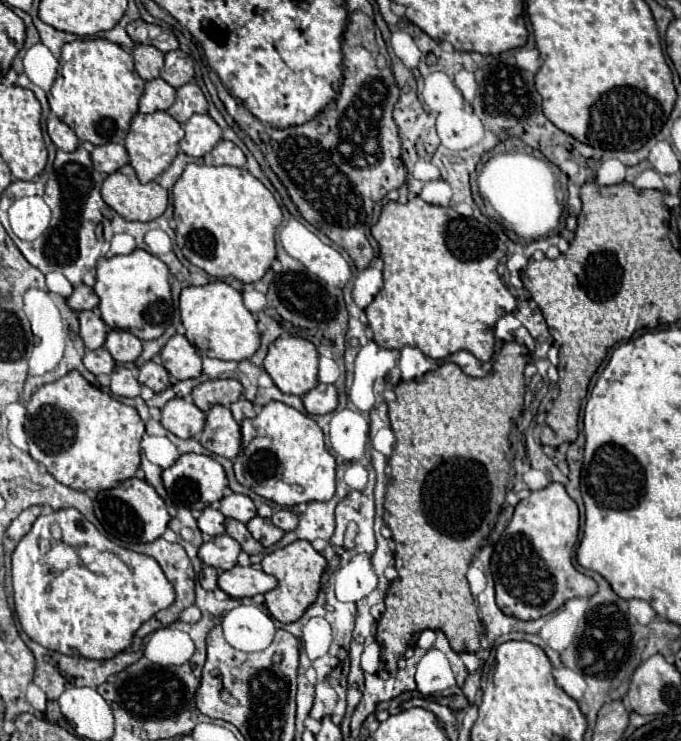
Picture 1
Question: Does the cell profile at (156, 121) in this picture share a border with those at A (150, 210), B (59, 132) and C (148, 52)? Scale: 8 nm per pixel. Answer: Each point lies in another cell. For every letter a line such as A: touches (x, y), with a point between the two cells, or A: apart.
A: touches (137, 175)
B: apart
C: apart

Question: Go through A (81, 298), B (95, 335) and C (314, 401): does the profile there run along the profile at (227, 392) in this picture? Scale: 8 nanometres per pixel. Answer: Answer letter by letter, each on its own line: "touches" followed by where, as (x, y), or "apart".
A: apart
B: apart
C: apart

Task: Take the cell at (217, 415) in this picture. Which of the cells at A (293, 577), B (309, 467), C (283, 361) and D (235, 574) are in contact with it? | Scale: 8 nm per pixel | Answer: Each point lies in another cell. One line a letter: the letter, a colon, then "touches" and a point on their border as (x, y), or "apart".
A: apart
B: touches (240, 441)
C: apart
D: apart

